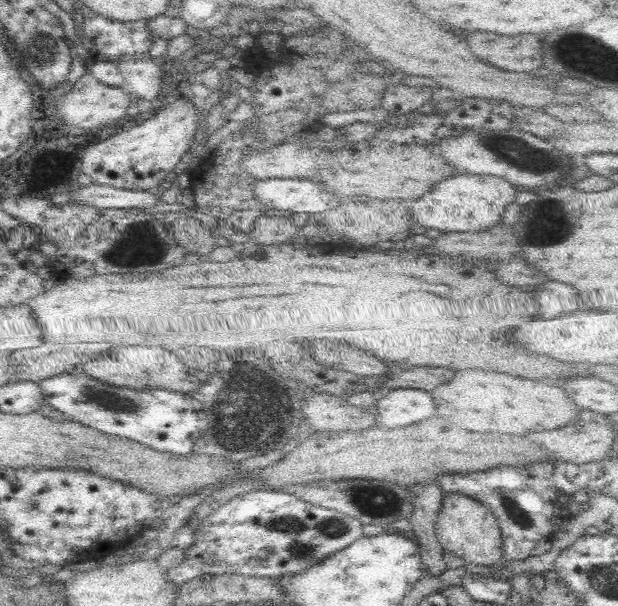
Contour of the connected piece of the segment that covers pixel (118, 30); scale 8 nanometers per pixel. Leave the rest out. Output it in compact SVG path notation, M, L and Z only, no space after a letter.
M84 17L83 38L93 41L95 48L103 57L113 59L114 62L119 59L149 59L149 50L153 45L155 36L147 30L147 20L140 21L108 21L104 17Z

